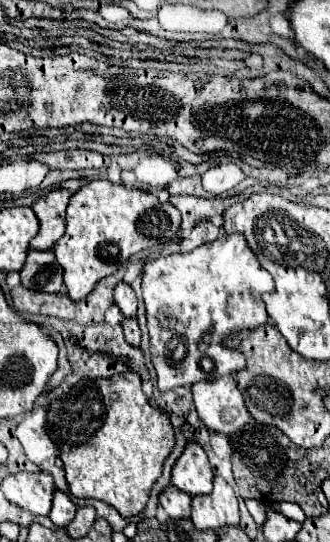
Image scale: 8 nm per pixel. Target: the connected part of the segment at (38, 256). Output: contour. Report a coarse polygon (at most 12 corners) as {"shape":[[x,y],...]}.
{"shape":[[29,250],[19,274],[31,290],[57,294],[63,268],[51,250]]}

